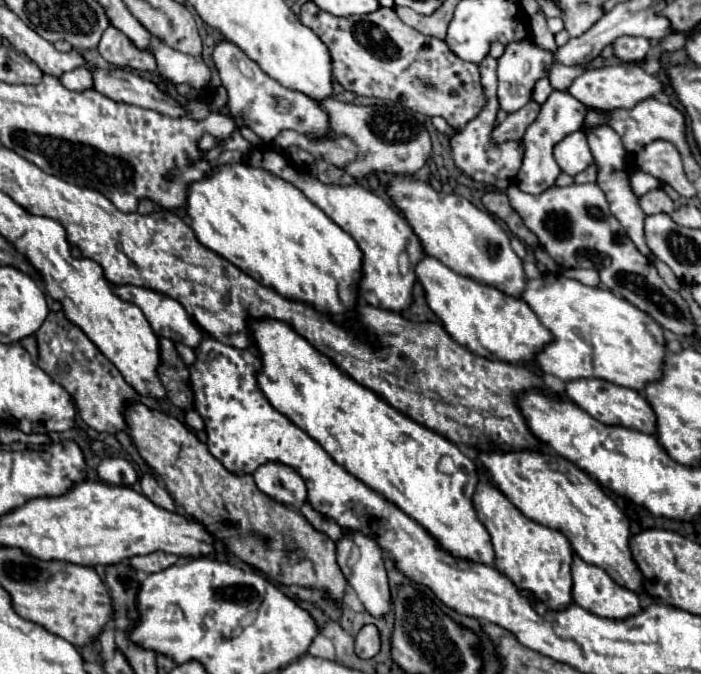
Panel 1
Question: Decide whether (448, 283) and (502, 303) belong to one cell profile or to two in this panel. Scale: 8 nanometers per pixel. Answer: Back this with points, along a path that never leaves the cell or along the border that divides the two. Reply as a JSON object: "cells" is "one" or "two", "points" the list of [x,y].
{"cells":"one","points":[[459,297],[471,297]]}

